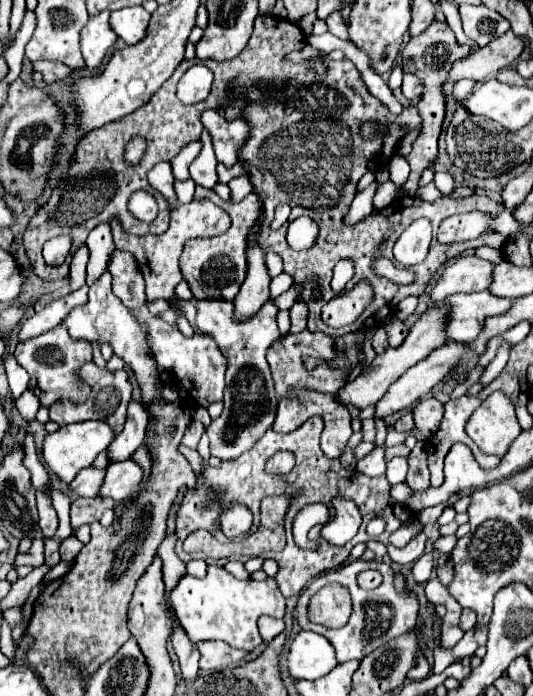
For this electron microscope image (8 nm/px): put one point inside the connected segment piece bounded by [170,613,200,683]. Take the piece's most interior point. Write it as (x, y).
(188, 655)

